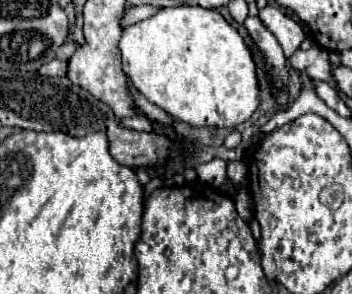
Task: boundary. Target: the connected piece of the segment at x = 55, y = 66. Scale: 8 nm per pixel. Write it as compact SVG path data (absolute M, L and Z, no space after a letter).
M51 60L39 68L41 76L65 76L67 74L67 62L63 60Z

